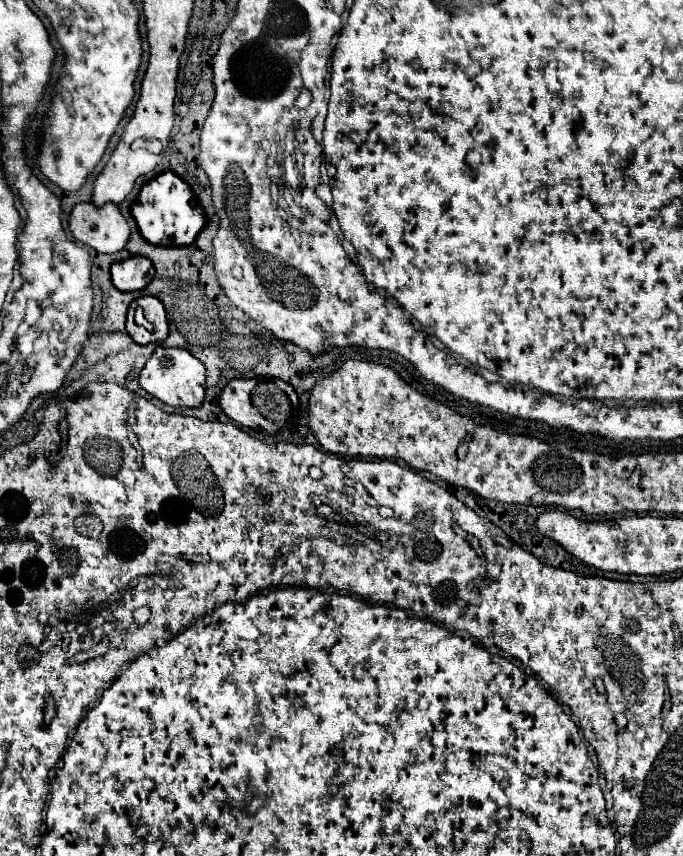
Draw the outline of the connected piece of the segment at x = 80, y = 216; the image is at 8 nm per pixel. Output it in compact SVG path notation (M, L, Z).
M93 202L77 204L69 218L69 230L75 240L101 254L121 252L129 242L129 224L119 206L111 202L103 208Z

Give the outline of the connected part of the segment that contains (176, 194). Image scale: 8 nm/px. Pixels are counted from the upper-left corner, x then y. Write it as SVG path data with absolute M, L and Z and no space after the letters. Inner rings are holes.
M167 170L141 188L131 208L131 214L137 220L137 226L143 238L149 240L151 244L175 246L175 248L189 246L195 242L195 238L199 236L199 232L205 228L205 222L207 222L203 208L199 208L199 204L193 204L193 198L195 196L189 184L181 180L175 172Z

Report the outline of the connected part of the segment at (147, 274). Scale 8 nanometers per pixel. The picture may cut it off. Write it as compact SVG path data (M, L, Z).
M131 256L111 266L111 280L115 288L119 288L121 292L143 290L153 278L155 278L155 268L151 260L143 256Z

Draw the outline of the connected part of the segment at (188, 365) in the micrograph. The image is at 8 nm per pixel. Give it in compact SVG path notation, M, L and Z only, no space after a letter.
M157 346L153 356L147 360L139 384L145 388L153 398L159 398L161 402L169 406L179 408L199 408L205 402L205 366L195 356L191 356L183 348L165 348Z

